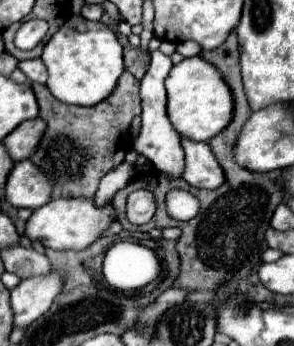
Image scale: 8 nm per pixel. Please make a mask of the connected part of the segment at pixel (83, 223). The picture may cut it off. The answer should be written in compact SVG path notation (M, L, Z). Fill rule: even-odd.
M59 198L59 200L51 200L49 204L33 210L33 214L29 216L29 220L25 224L23 234L29 240L39 240L45 248L83 250L105 232L105 228L109 226L111 220L113 220L113 206L111 204L105 208L97 208L97 206L93 206L91 198L89 200Z

